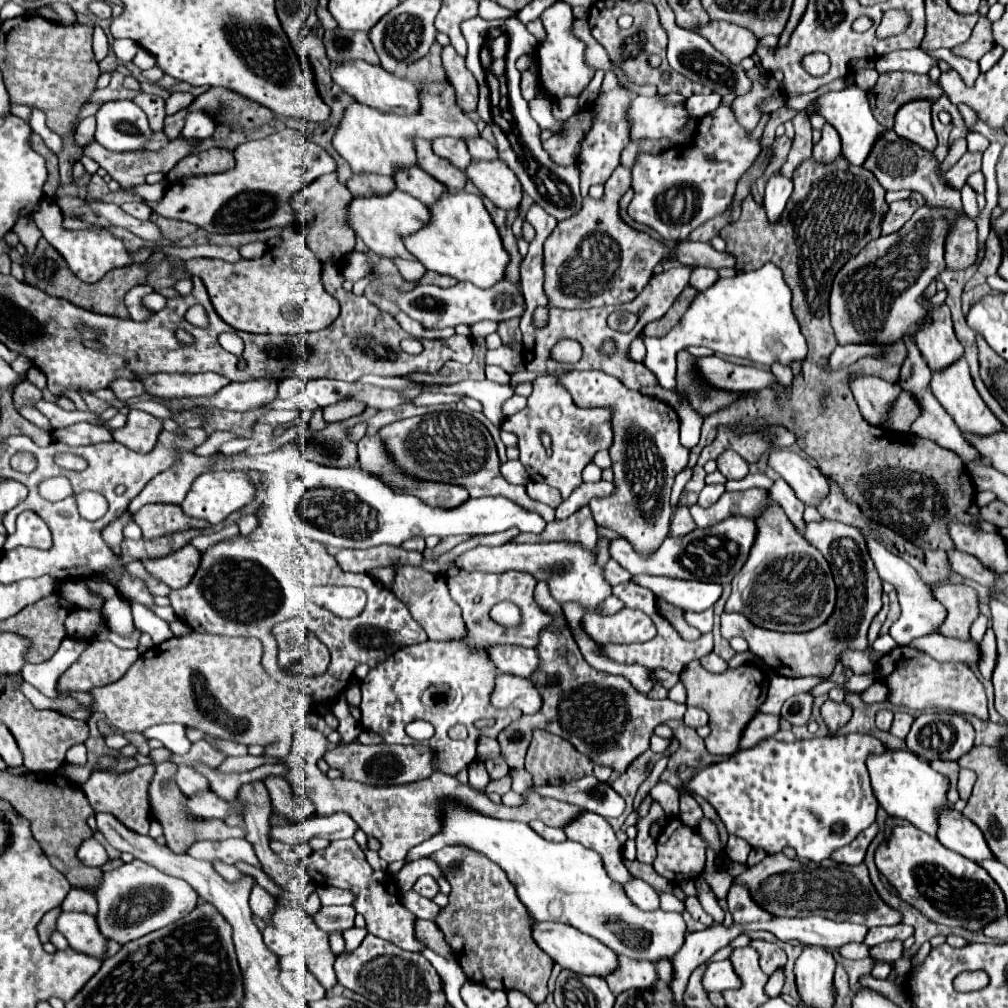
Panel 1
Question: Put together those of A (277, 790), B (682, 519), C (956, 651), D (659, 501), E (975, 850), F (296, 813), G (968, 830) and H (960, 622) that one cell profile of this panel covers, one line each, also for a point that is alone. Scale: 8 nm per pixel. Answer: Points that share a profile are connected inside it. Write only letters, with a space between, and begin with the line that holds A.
A F
B
C
D
E G
H

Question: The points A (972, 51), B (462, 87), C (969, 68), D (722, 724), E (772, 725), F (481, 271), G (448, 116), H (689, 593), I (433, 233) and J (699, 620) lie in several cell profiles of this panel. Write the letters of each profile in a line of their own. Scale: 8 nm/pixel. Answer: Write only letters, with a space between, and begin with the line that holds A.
A
B
C
D
E
F I
G
H
J

